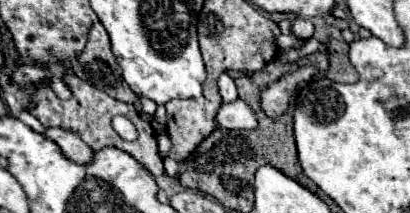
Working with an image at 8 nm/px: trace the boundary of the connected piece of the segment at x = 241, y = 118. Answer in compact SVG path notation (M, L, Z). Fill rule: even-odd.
M244 99L224 103L216 115L216 121L218 121L218 127L226 127L226 129L256 129L258 127L256 113Z

